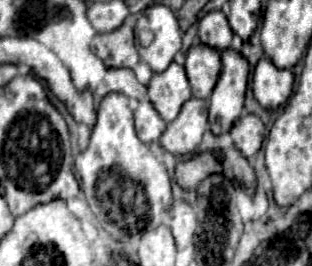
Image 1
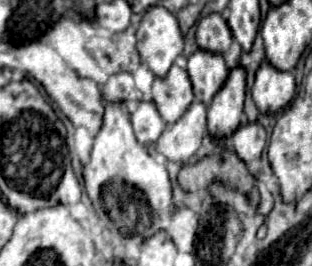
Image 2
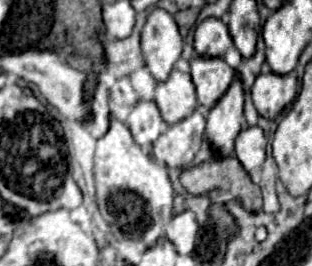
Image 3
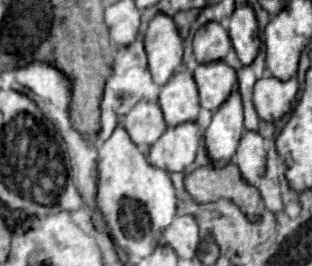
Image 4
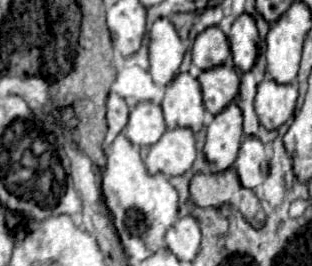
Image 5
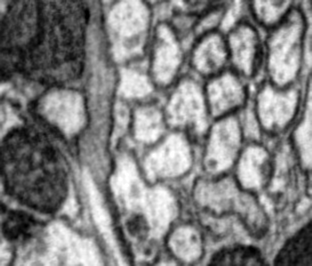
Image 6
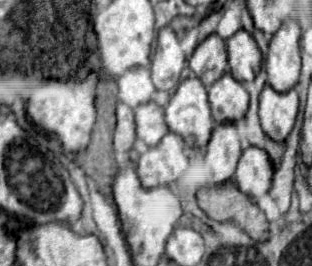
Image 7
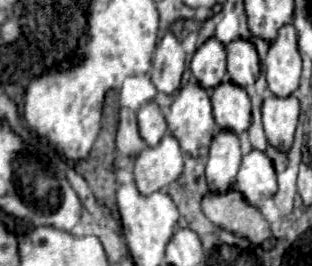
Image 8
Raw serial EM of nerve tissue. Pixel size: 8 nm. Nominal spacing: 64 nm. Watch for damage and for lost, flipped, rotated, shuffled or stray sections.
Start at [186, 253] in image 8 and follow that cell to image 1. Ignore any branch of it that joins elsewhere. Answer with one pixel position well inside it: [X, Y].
[183, 223]

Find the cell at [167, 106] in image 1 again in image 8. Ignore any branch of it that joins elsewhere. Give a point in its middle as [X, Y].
[191, 115]

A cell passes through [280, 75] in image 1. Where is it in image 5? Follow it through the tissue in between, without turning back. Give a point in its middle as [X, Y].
[275, 104]

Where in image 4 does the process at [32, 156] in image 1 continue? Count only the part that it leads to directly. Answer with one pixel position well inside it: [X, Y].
[21, 155]

